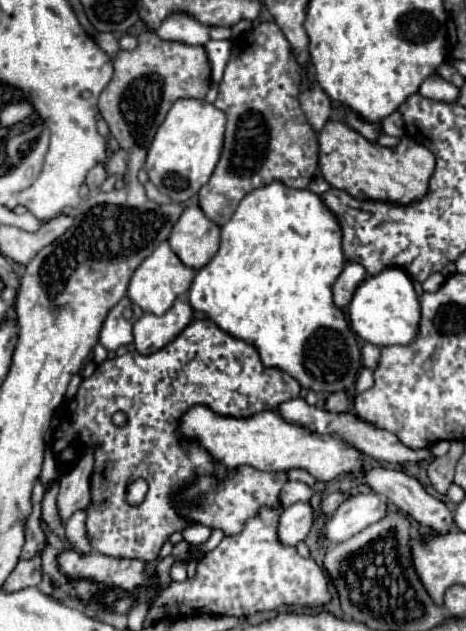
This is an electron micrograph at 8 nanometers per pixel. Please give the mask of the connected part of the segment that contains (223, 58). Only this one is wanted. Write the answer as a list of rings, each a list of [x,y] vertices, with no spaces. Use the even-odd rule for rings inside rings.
[[[209,41],[209,43],[205,45],[205,51],[207,51],[207,55],[209,55],[211,69],[213,69],[211,79],[213,79],[215,83],[219,83],[221,77],[223,77],[223,71],[225,71],[227,59],[229,59],[229,53],[231,53],[231,41]]]

